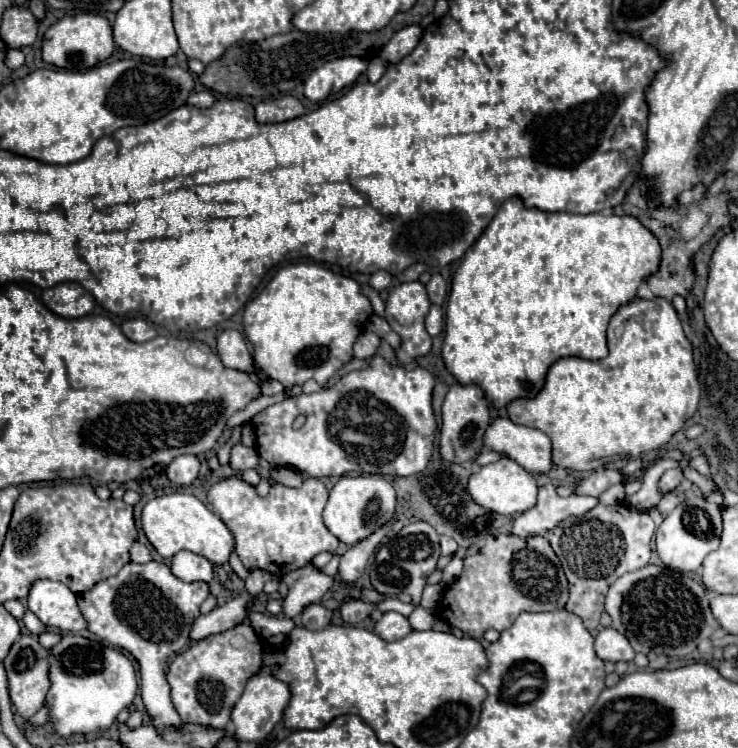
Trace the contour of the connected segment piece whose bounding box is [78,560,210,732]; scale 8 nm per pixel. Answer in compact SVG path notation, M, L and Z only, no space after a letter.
M128 562L116 576L110 576L102 582L98 582L90 592L78 596L78 604L80 610L84 614L84 618L88 620L88 630L94 632L98 638L106 640L112 646L124 648L126 652L130 652L138 664L140 664L140 694L142 694L142 702L148 714L148 724L154 726L158 732L176 728L182 730L184 722L178 716L178 712L172 706L170 700L170 684L166 680L166 664L170 662L170 658L174 654L180 654L188 644L190 644L190 628L194 624L194 620L200 616L200 604L208 598L210 590L206 582L182 582L180 578L176 578L170 568L162 562L148 562L148 564L134 564Z

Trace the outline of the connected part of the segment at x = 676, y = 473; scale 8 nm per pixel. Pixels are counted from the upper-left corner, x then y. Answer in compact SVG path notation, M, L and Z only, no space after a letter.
M672 468L672 470L664 472L664 476L662 476L662 480L660 480L660 490L666 494L666 492L670 492L672 488L676 488L682 480L684 480L682 470L680 470L680 468Z

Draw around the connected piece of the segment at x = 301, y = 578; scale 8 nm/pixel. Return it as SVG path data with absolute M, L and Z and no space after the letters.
M312 564L284 574L282 580L288 584L288 596L282 604L282 612L286 618L294 618L302 614L306 606L318 604L334 582L334 578L322 574Z

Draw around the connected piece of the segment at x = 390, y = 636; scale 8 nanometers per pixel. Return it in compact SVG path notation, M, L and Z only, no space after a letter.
M386 612L374 626L374 634L378 634L386 642L400 640L410 632L412 632L412 628L410 628L408 620L398 612Z

